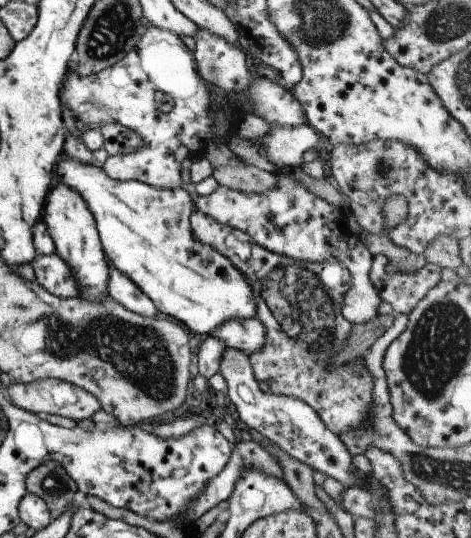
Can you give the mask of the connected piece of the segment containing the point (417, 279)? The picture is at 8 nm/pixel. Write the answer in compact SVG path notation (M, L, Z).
M373 256L369 281L380 300L391 305L392 314L409 315L425 293L441 280L440 268L426 262L413 273L401 273L390 268L385 257Z

